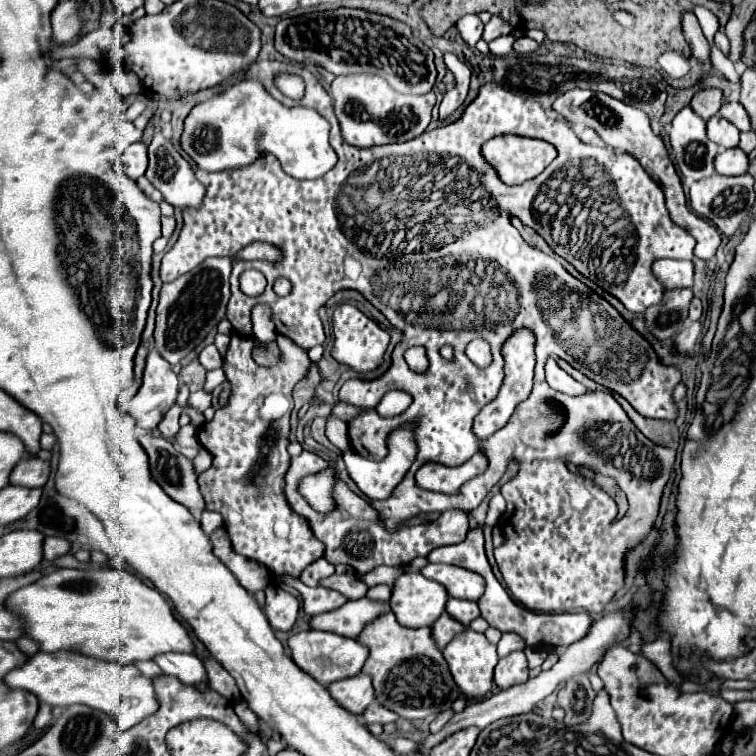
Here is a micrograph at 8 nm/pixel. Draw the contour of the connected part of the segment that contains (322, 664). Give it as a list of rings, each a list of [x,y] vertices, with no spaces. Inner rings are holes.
[[[305,630],[305,632],[293,634],[289,638],[289,648],[291,648],[293,662],[323,686],[329,686],[331,682],[359,674],[369,656],[369,650],[365,648],[365,644],[333,632],[319,632],[319,630]]]

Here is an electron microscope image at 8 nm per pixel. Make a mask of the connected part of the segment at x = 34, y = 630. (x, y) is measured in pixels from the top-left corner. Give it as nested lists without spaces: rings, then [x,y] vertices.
[[[61,568],[55,570],[37,582],[17,590],[5,602],[7,608],[21,614],[25,624],[25,634],[39,642],[43,652],[57,650],[73,650],[87,656],[95,656],[99,660],[117,662],[121,666],[133,666],[137,662],[149,662],[157,654],[167,652],[185,652],[193,654],[195,644],[189,638],[187,628],[173,616],[169,602],[161,596],[161,592],[143,584],[137,576],[127,570],[117,568],[93,568],[93,570],[75,570]]]

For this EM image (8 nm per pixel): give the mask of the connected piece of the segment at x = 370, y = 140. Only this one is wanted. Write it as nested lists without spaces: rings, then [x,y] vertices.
[[[375,74],[337,76],[331,84],[331,96],[335,100],[335,114],[339,118],[343,138],[359,148],[401,144],[421,136],[431,122],[431,110],[435,106],[433,92],[421,96],[399,94],[383,78]]]

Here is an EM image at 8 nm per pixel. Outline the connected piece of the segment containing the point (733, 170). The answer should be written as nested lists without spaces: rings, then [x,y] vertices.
[[[741,148],[721,150],[715,158],[715,170],[723,176],[739,176],[749,168],[749,156]]]

